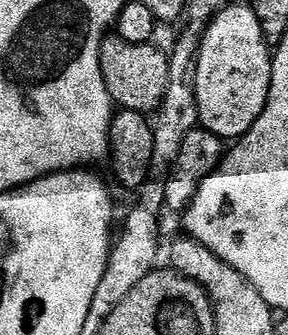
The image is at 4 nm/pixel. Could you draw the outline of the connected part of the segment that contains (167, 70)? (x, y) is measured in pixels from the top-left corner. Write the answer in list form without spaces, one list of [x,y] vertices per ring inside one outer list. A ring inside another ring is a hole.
[[[118,35],[103,38],[99,62],[101,75],[105,79],[105,87],[109,91],[112,102],[119,109],[132,109],[138,113],[154,114],[163,102],[163,92],[171,76],[171,66],[166,52],[158,49],[158,44],[142,45],[141,43],[125,43]]]

